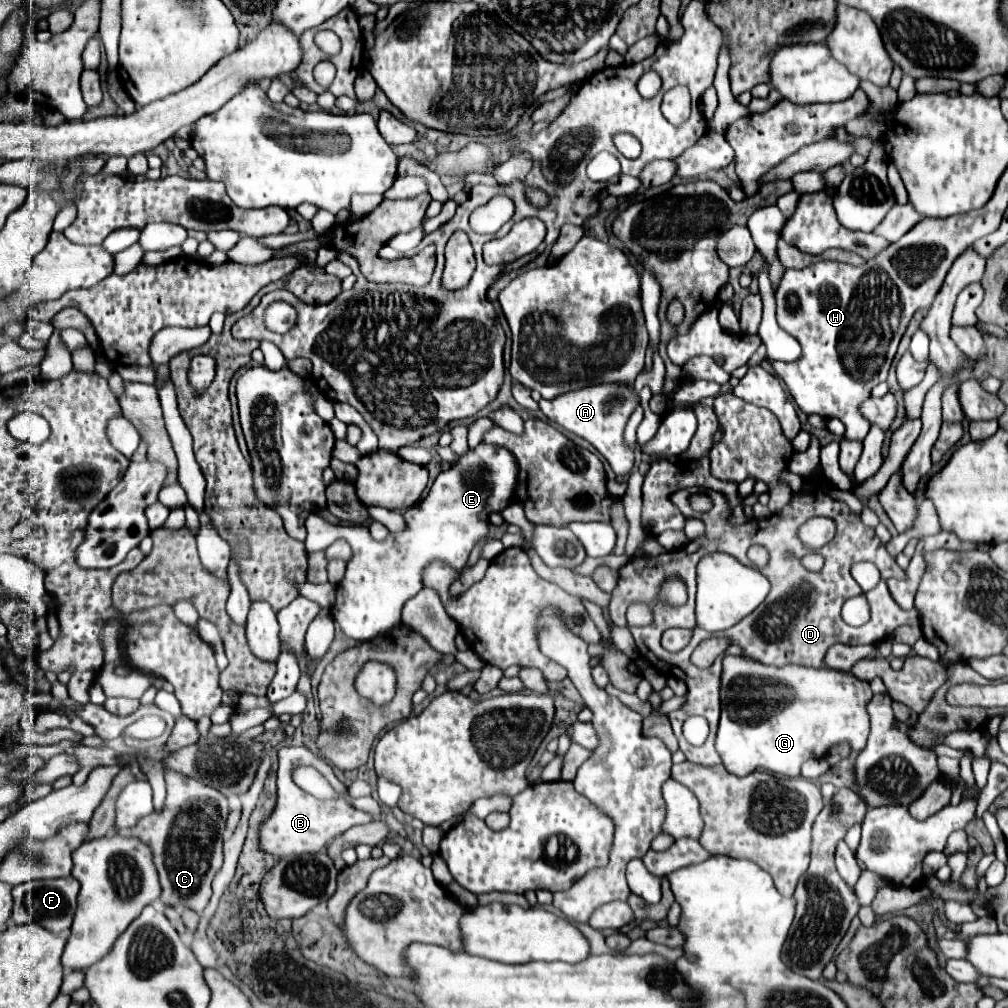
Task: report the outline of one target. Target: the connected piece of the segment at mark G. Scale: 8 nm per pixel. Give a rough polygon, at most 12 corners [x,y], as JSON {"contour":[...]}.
{"contour":[[725,656],[715,748],[799,776],[867,744],[851,672]]}

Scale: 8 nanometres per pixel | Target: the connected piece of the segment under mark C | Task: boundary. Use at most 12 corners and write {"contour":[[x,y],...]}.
{"contour":[[167,772],[147,844],[161,902],[203,912],[223,864],[227,798]]}

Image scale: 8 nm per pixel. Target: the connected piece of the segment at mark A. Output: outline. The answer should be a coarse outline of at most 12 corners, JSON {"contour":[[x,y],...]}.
{"contour":[[593,384],[541,400],[551,422],[591,442],[617,476],[635,456],[623,430],[633,384]]}

